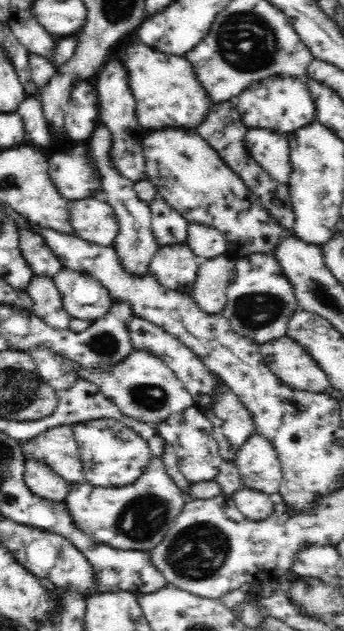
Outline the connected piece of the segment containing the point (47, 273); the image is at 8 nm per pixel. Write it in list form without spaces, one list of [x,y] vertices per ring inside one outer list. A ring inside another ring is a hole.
[[[30,229],[19,231],[19,247],[28,267],[32,269],[33,276],[53,279],[63,269],[58,257],[48,245],[44,245],[42,237],[34,231],[30,231]]]

